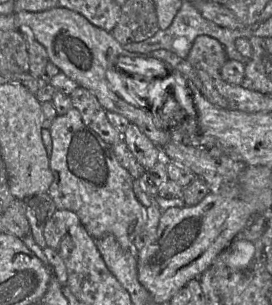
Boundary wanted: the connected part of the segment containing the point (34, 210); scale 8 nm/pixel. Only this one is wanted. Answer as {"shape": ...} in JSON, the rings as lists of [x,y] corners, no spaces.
{"shape":[[[48,192],[35,194],[23,200],[26,217],[30,224],[30,234],[35,242],[44,250],[47,246],[44,238],[44,227],[57,207]]]}

